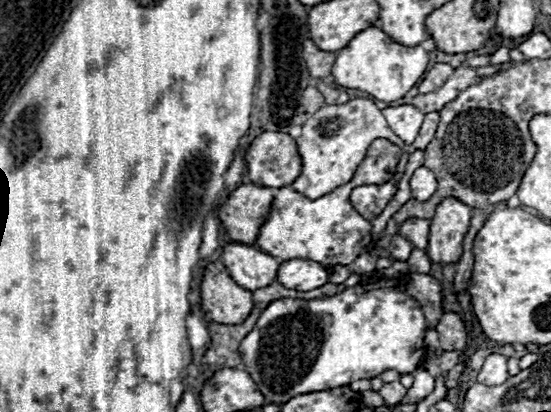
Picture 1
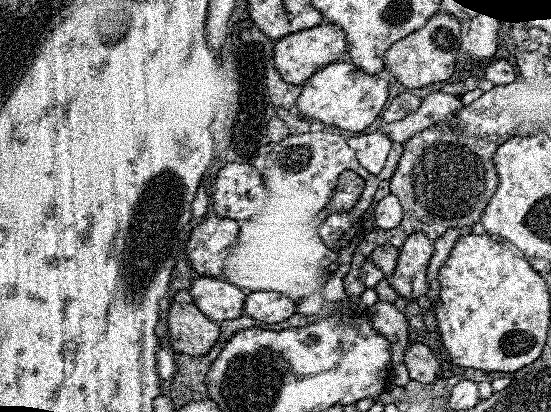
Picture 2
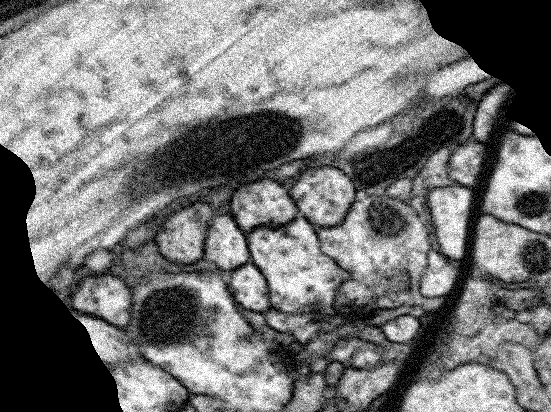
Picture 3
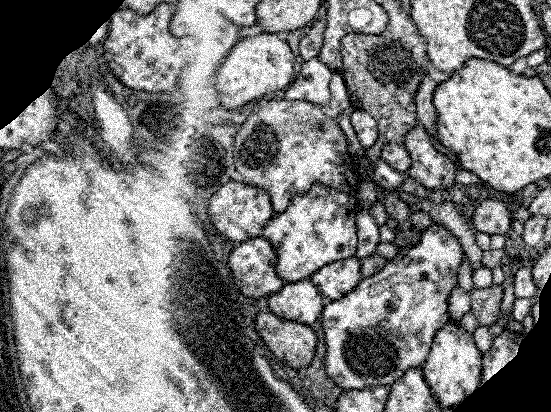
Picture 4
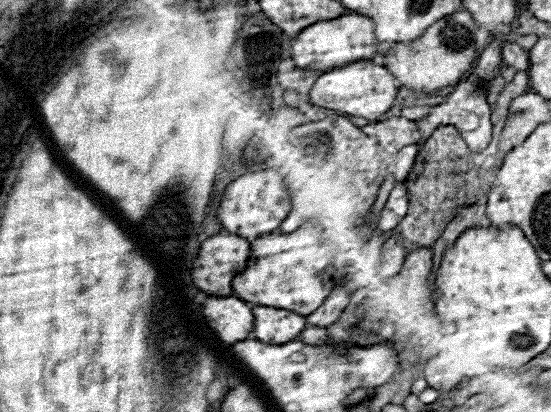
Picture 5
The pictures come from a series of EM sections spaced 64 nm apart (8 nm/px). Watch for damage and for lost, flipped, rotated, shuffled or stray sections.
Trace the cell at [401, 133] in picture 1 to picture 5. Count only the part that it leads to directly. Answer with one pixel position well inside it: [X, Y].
[393, 134]

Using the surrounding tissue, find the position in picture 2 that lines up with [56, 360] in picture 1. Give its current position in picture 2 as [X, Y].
[23, 395]

